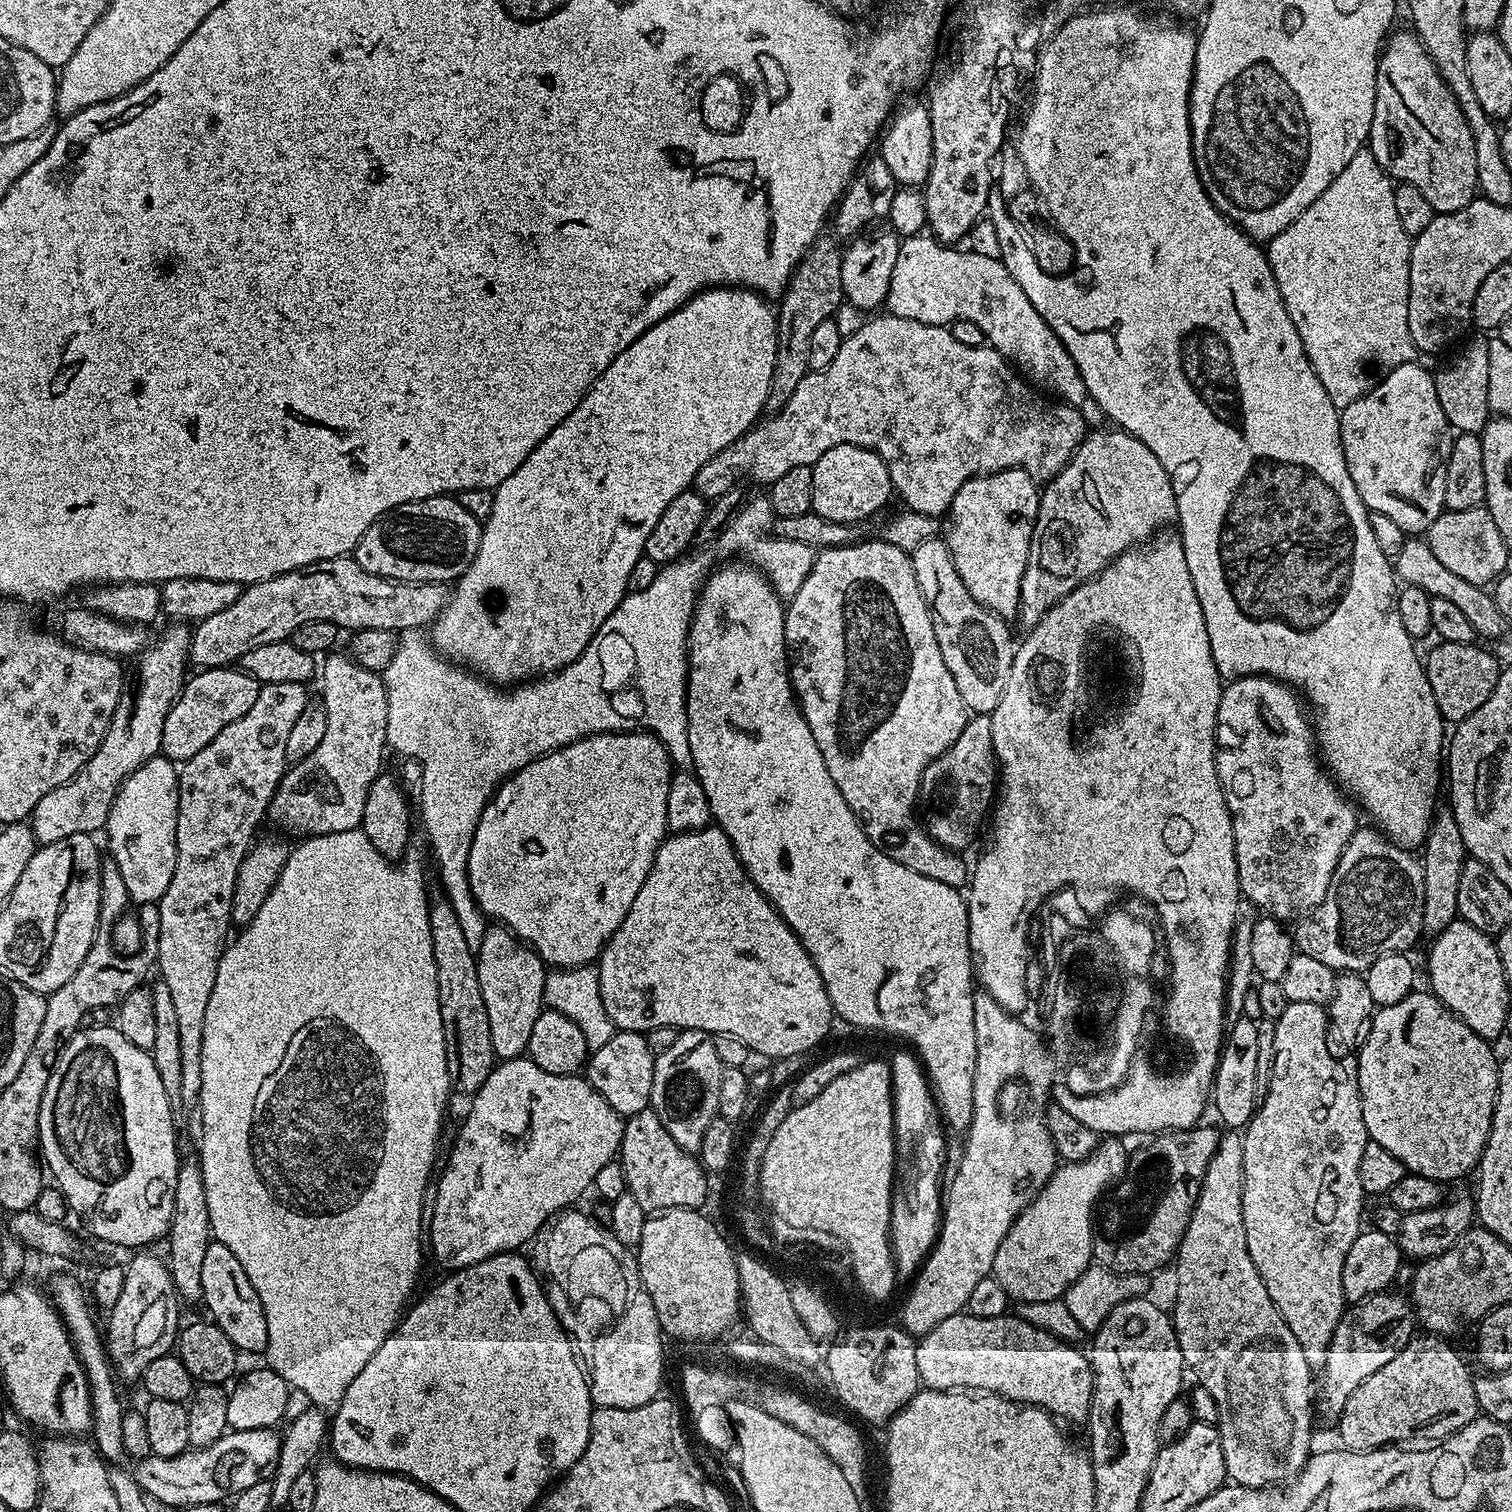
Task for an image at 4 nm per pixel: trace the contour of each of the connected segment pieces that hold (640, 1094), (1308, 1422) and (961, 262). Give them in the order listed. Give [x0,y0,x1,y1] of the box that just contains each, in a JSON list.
[[586,1030,656,1118],[1170,1130,1314,1488],[884,234,1089,407]]

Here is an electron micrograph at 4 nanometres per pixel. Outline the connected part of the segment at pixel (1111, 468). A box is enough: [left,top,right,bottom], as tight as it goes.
[1019,430,1177,628]

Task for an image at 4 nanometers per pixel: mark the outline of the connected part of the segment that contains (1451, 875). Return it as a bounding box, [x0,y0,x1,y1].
[1422,806,1466,934]

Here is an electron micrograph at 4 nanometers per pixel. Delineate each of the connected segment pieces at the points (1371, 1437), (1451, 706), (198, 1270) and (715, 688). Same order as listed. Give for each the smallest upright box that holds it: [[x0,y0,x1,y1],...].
[[1338,1334,1480,1452],[1424,642,1502,722],[166,1159,213,1301],[688,564,976,1134]]

